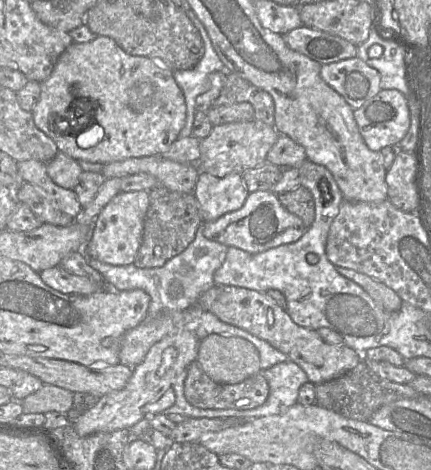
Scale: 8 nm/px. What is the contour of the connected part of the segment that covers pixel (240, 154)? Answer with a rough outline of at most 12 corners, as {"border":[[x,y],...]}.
{"border":[[255,119],[213,126],[201,171],[219,178],[266,162],[279,135]]}

